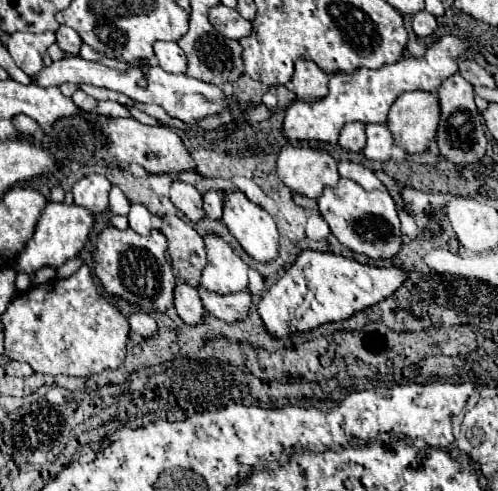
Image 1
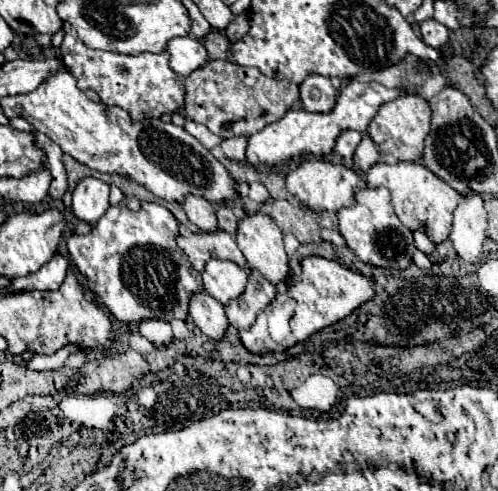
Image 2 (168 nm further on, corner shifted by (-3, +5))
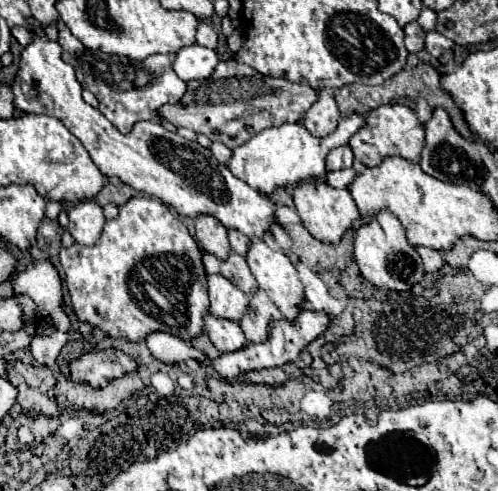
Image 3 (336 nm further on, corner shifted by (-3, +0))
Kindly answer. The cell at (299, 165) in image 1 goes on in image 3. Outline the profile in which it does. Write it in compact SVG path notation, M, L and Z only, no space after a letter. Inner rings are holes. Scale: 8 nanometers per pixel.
M324 179L300 183L294 189L294 205L308 233L322 243L338 243L342 235L352 227L352 223L360 217L348 189L332 189L330 185L324 185Z

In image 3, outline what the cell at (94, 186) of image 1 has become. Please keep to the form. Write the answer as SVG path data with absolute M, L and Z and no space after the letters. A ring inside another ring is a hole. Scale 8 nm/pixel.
M86 199L74 205L68 211L68 217L70 217L68 231L76 243L94 245L100 239L106 219L102 215L102 207L96 205L92 199Z

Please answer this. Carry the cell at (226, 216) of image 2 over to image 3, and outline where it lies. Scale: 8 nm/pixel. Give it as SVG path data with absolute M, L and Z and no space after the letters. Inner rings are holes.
M228 231L228 237L230 237L230 245L232 245L232 251L246 257L248 253L248 245L250 245L250 239L244 237L244 233L240 231Z

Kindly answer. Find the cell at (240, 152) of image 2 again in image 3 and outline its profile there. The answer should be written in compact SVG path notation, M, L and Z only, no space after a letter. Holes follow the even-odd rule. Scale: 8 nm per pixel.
M212 143L210 151L212 151L212 155L214 155L220 163L226 163L226 161L232 157L232 151L230 151L226 145L222 145L222 143Z

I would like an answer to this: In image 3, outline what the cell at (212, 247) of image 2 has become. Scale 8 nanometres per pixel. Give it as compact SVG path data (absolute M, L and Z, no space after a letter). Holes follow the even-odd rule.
M204 253L204 267L208 273L218 273L218 275L224 275L226 279L234 281L234 285L240 291L244 291L248 297L252 297L258 291L256 279L252 277L246 259L240 257L238 253L230 253L228 261L220 261L220 259L212 257L210 253Z

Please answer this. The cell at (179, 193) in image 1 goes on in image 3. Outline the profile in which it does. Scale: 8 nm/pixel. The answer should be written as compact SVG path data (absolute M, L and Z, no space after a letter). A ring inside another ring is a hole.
M200 215L194 219L194 223L196 223L196 239L200 241L202 249L222 261L228 259L230 243L228 243L228 231L224 229L224 225L210 215Z

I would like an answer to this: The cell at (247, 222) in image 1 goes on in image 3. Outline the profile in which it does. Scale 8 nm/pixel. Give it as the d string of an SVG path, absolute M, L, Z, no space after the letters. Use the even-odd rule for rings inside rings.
M250 241L250 249L248 249L248 257L246 257L252 275L256 277L260 289L266 291L266 295L272 299L272 303L282 311L282 315L288 321L294 321L300 313L300 305L306 301L304 299L304 291L302 291L302 283L298 279L298 271L296 267L290 263L290 259L280 253L274 251L272 247L268 247L266 241Z

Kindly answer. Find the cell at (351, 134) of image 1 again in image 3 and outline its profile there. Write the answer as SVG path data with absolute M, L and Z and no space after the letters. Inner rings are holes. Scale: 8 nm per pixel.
M348 145L344 147L338 147L338 149L332 149L326 157L326 169L328 171L338 171L338 169L348 169L352 167L354 163L354 157L352 157L352 151L348 149Z

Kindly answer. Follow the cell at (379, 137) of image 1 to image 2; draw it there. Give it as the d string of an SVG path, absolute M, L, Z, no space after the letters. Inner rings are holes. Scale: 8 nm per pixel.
M364 134L360 146L354 152L354 166L352 166L352 170L358 172L358 174L366 172L370 166L380 162L380 158L382 158L382 154L380 154L376 142L368 134Z

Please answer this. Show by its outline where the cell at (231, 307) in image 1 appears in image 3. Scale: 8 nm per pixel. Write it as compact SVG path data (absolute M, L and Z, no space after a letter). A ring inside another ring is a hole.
M258 289L250 299L248 313L242 317L240 327L250 343L262 343L268 339L270 323L278 319L282 319L282 313L276 309L276 305L272 305L268 295Z

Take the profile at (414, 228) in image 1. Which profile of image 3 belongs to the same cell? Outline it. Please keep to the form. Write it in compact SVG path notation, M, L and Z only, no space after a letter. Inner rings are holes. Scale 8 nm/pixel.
M418 247L416 249L418 253L420 253L420 257L422 257L422 263L424 263L424 269L428 271L428 273L436 273L442 265L444 265L444 261L442 261L442 255L438 253L438 251L434 251L434 249L428 249L428 247Z

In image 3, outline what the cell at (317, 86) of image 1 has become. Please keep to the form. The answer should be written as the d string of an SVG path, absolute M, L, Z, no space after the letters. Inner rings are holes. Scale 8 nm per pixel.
M322 89L320 97L308 109L302 123L314 137L326 137L336 129L338 121L340 121L340 111L334 101L334 95L330 89Z

